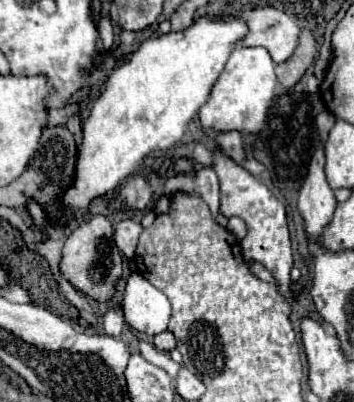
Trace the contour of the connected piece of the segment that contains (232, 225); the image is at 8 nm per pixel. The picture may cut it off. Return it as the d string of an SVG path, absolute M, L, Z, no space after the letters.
M239 217L229 218L227 230L229 230L229 232L233 232L233 234L237 236L238 240L243 239L245 232L247 232L247 228L245 228L245 222Z

